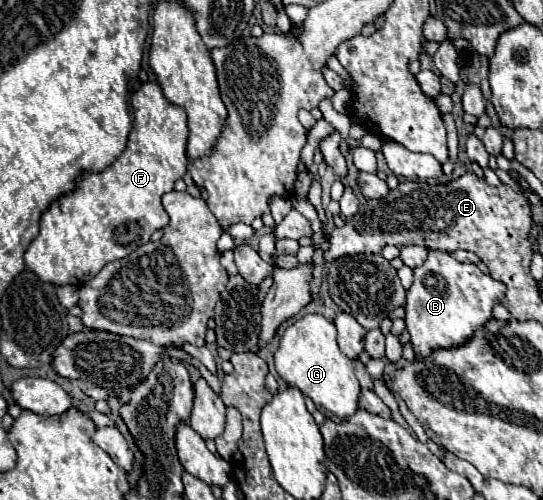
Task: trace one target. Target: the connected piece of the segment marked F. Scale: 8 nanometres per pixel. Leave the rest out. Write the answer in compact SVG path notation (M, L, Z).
M145 82L132 96L133 130L121 156L99 174L83 174L77 188L71 194L57 198L41 216L41 230L23 254L25 266L39 276L41 282L53 286L63 284L85 284L91 280L109 260L129 256L137 246L149 242L151 234L169 224L169 216L161 206L161 196L173 190L175 180L185 176L187 170L187 114L183 108L173 106L165 100L157 82Z

